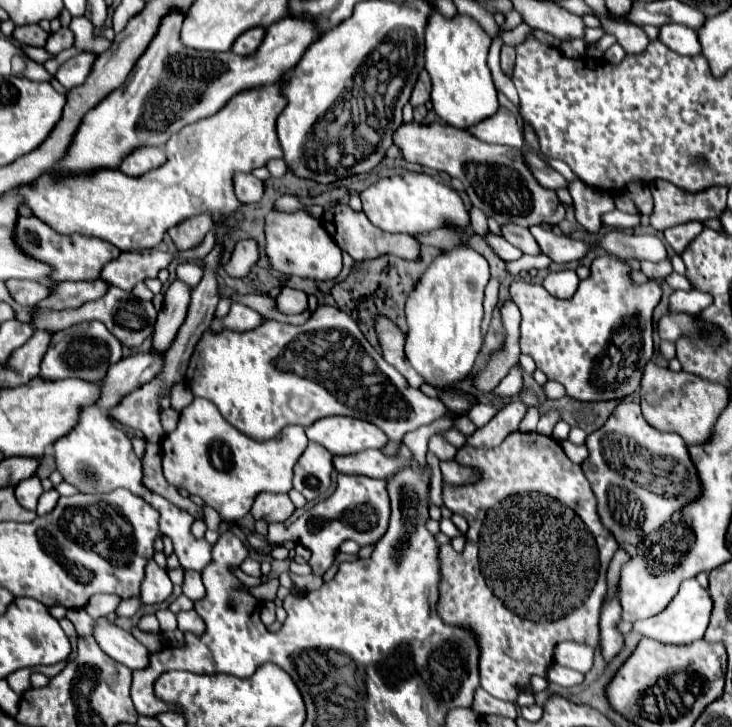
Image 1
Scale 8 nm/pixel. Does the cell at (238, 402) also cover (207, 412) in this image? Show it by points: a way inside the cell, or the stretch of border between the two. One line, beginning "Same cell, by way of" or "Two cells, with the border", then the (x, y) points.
Two cells, with the border (195, 398), (208, 399), (211, 403), (214, 403), (227, 423), (230, 423), (241, 433), (248, 435), (251, 439), (259, 441), (272, 439), (287, 427)

